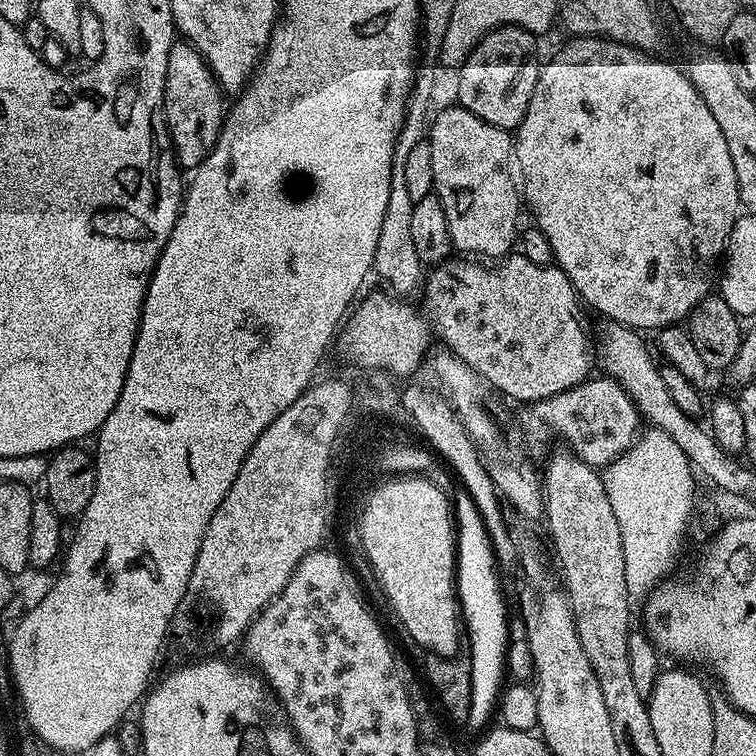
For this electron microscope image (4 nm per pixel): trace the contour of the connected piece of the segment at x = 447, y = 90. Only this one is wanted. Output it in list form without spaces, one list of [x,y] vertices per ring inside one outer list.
[[[421,63],[416,69],[416,79],[412,81],[412,94],[408,98],[408,107],[404,110],[404,125],[398,134],[398,142],[394,150],[392,177],[390,178],[390,202],[386,202],[386,218],[382,218],[382,234],[378,234],[378,250],[374,254],[374,272],[380,275],[387,287],[396,294],[408,294],[422,284],[422,265],[418,254],[414,251],[414,238],[410,235],[410,221],[414,215],[416,201],[406,191],[406,178],[402,176],[402,166],[414,146],[425,143],[428,130],[434,118],[443,108],[456,104],[458,98],[458,75],[452,70],[436,72],[435,63]]]

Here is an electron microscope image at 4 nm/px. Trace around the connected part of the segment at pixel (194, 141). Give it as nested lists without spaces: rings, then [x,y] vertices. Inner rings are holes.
[[[187,42],[173,43],[168,61],[166,62],[166,82],[164,83],[164,121],[168,124],[168,137],[172,140],[172,152],[176,155],[176,163],[181,169],[194,170],[210,154],[210,150],[218,142],[220,128],[224,125],[226,115],[225,93],[220,83],[212,76],[212,71],[206,66],[202,54],[194,50]]]

